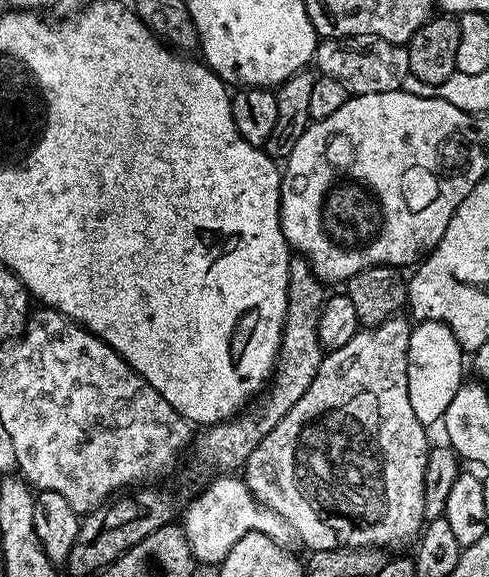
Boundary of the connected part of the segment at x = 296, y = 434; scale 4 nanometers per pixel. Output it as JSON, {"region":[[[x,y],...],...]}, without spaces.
{"region":[[[406,315],[390,316],[376,328],[363,328],[345,346],[327,352],[323,357],[321,366],[317,370],[317,378],[313,378],[313,386],[301,394],[297,406],[269,430],[269,434],[249,454],[247,463],[241,469],[242,479],[246,480],[247,488],[260,504],[273,510],[286,522],[292,533],[299,535],[301,543],[307,550],[337,550],[338,548],[378,548],[380,550],[403,550],[406,544],[414,545],[418,541],[425,527],[425,478],[427,477],[427,444],[428,429],[417,422],[417,414],[413,414],[411,401],[411,385],[409,383],[409,338],[413,324]]]}

